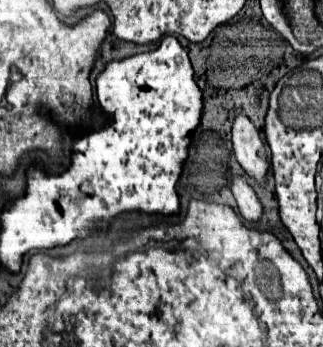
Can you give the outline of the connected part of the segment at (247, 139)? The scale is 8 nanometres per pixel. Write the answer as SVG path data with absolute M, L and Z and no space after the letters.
M238 116L234 120L232 144L234 144L234 154L238 164L246 170L248 176L252 176L258 184L262 184L270 170L270 160L262 144L260 132L246 116Z

